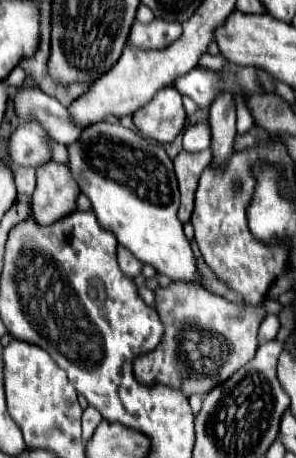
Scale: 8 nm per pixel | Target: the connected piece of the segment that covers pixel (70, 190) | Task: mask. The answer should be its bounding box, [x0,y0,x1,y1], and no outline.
[33,162,77,222]

